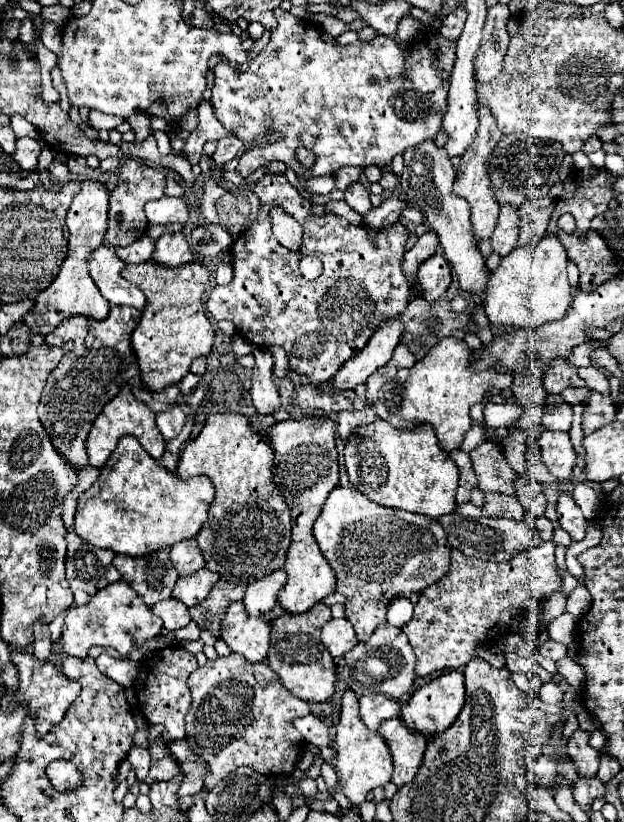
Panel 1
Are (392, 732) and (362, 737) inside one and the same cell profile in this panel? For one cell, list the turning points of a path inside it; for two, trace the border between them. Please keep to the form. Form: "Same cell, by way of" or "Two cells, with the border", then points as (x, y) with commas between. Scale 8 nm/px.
Two cells, with the border (377, 731), (385, 739), (387, 746), (390, 746), (391, 758), (393, 759), (394, 764), (393, 772), (391, 772), (391, 781)

